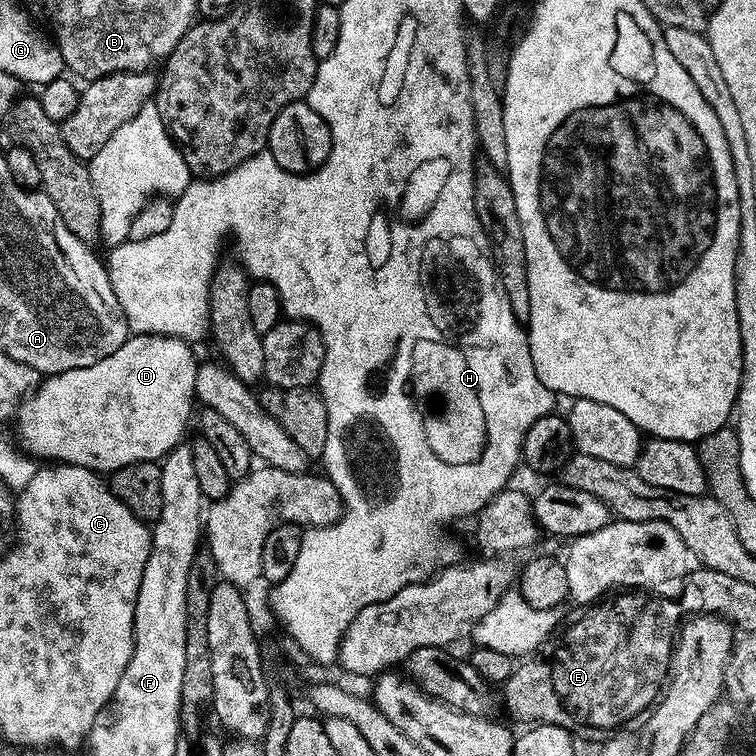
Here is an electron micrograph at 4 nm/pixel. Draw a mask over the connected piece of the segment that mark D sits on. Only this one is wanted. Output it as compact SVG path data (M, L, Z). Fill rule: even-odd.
M132 334L129 335L125 344L118 346L118 350L114 350L114 354L102 358L102 362L94 362L94 366L82 366L78 370L66 370L65 372L58 373L56 376L41 379L36 391L20 405L14 417L14 425L16 424L14 432L18 437L19 443L22 445L23 451L28 456L39 458L44 462L73 464L74 466L89 468L91 472L101 474L114 473L122 466L133 464L139 460L159 461L185 439L184 431L187 430L188 419L192 416L192 404L194 405L196 400L194 378L196 377L196 369L198 367L198 359L196 360L195 354L192 353L192 348L193 345L189 341L179 340L177 336L141 336L139 334Z

